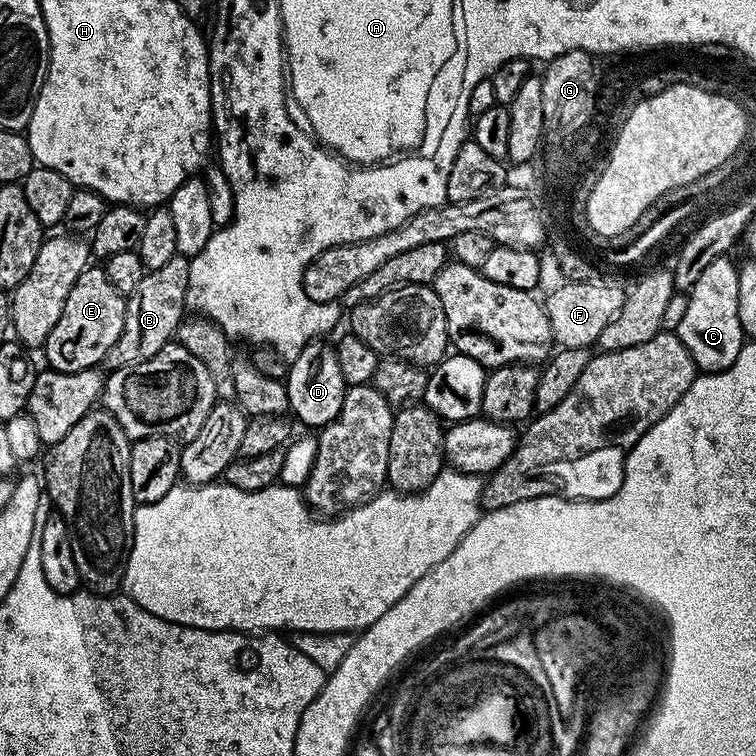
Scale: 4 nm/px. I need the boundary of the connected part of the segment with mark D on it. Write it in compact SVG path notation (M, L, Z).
M309 342L303 345L289 363L286 377L288 407L291 415L296 415L308 430L324 428L336 417L338 410L342 410L346 391L342 366L338 366L335 347L331 343L320 343L324 342Z

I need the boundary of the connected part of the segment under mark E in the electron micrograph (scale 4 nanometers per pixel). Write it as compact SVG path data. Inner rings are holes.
M89 266L82 274L78 274L78 282L74 282L74 287L62 306L62 318L54 322L54 330L50 330L50 338L46 338L46 342L42 345L42 353L44 352L45 358L48 359L49 369L57 372L81 372L87 368L97 367L107 356L110 346L114 346L114 342L118 342L122 334L128 305L126 296L115 289L103 267L96 267L98 268Z

